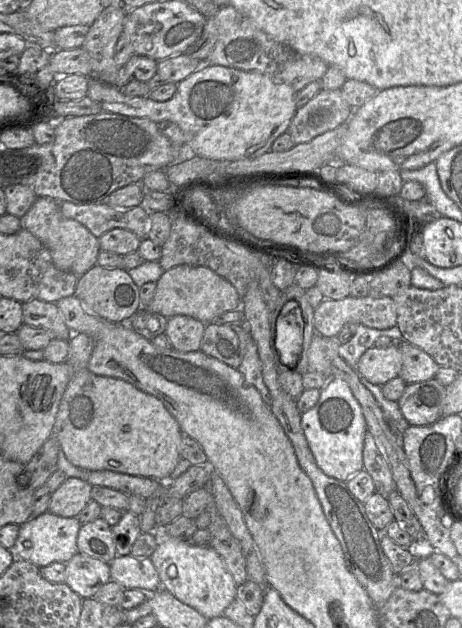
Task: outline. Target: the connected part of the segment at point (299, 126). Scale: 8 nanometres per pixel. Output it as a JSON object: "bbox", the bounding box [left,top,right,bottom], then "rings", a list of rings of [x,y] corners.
{"bbox":[288,89,353,145],"rings":[[[322,89],[305,105],[298,107],[288,133],[295,145],[310,142],[315,137],[346,123],[353,110],[340,89]]]}

